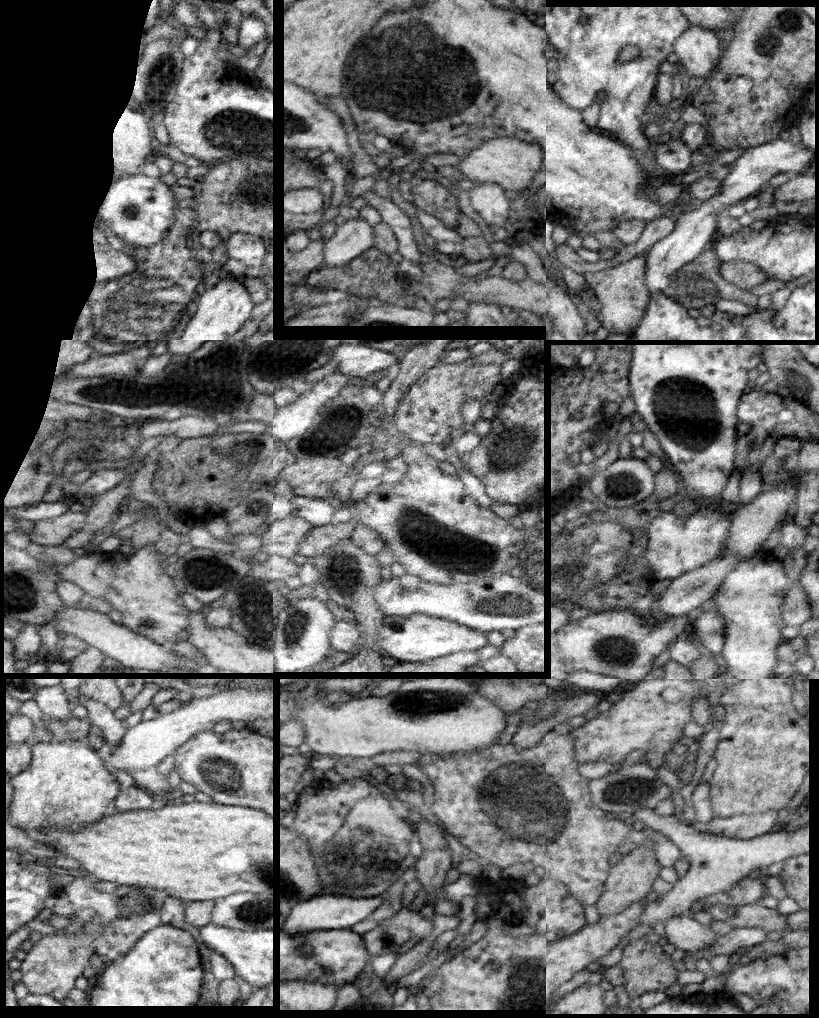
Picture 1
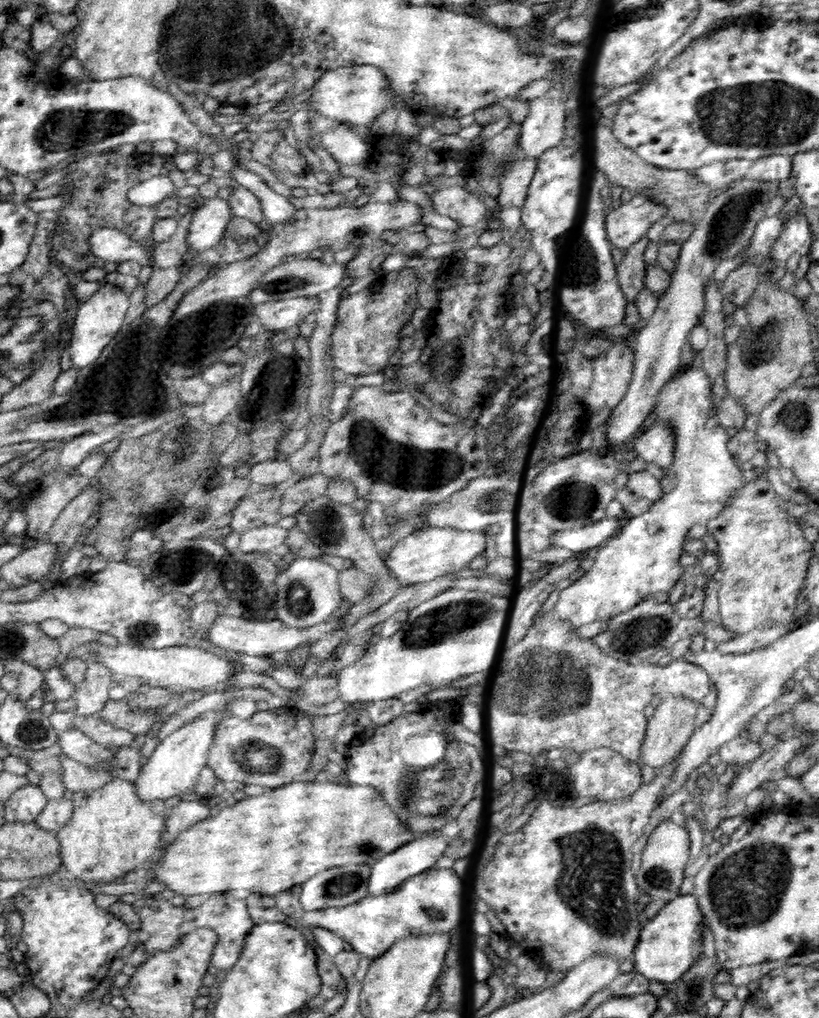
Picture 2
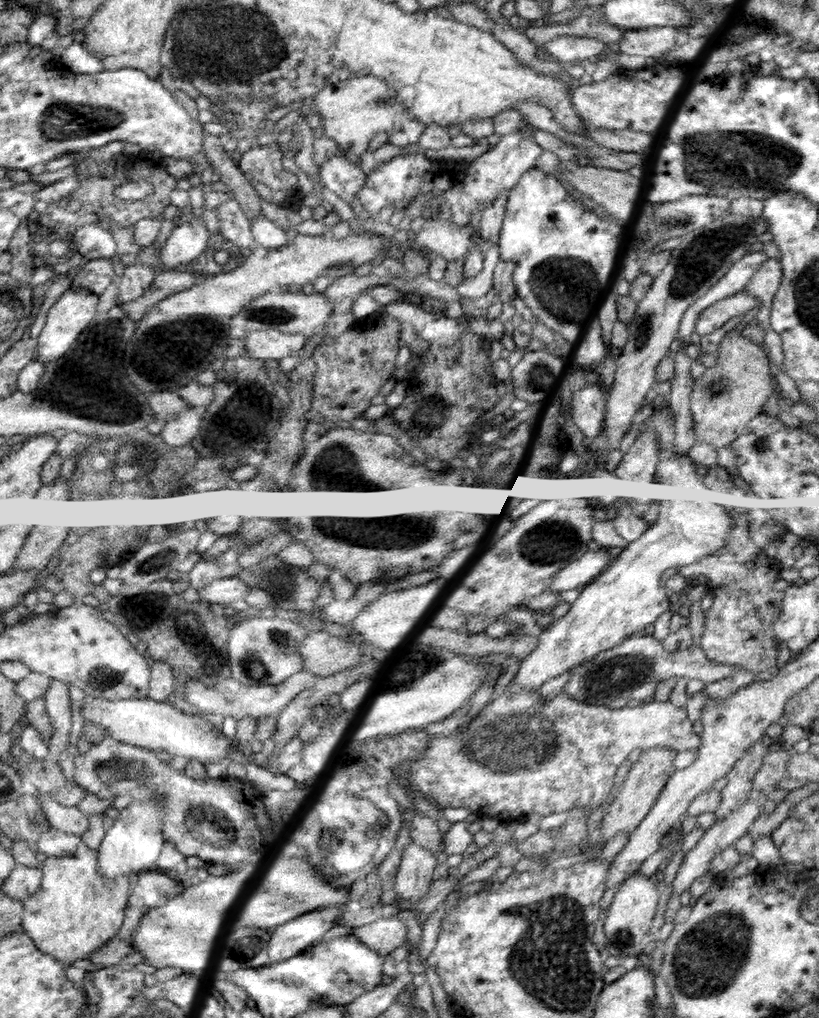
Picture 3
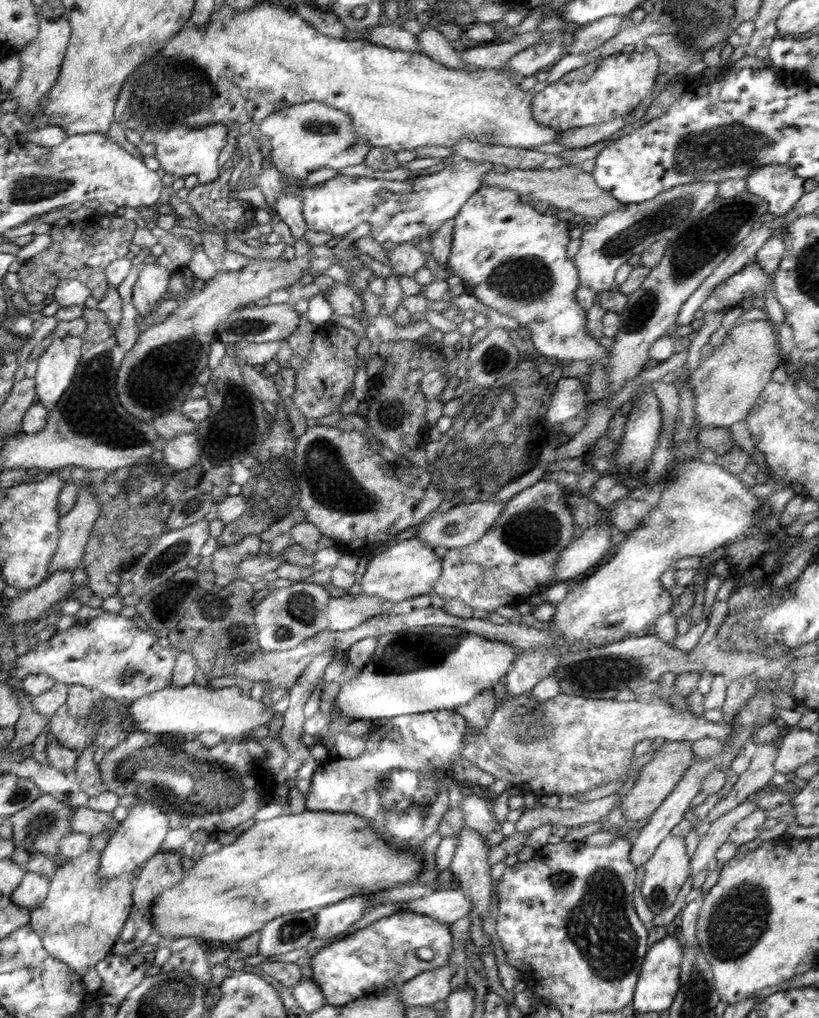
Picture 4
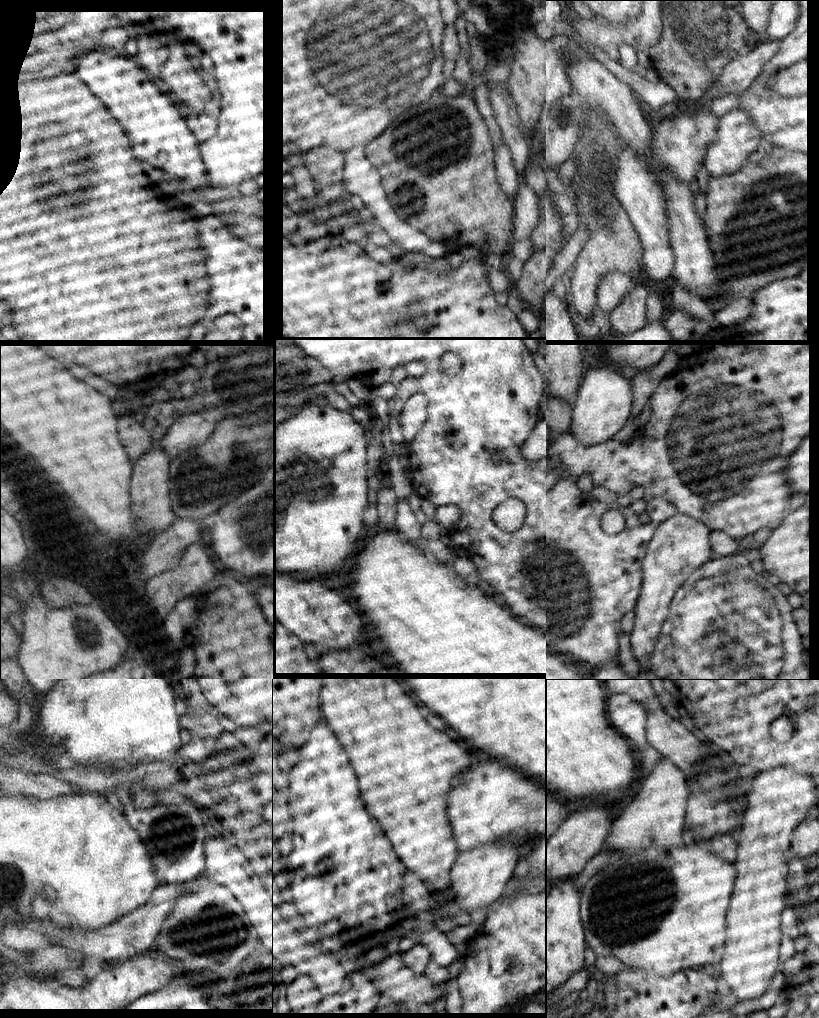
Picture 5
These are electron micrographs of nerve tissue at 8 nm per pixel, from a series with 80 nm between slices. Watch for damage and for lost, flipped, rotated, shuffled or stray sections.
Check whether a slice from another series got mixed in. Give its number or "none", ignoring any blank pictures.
5

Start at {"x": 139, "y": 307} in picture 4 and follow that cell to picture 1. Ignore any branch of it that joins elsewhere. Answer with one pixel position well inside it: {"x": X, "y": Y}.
{"x": 352, "y": 239}

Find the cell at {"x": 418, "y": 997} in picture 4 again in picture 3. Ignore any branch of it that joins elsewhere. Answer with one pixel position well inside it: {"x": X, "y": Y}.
{"x": 362, "y": 1012}

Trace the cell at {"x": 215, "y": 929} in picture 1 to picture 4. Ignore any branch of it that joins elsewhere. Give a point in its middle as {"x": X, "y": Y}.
{"x": 381, "y": 957}

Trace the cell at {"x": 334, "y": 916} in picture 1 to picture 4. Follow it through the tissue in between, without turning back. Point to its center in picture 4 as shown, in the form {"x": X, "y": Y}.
{"x": 333, "y": 919}

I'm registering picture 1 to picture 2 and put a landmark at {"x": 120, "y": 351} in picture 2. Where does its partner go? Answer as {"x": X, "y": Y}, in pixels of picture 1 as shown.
{"x": 216, "y": 351}

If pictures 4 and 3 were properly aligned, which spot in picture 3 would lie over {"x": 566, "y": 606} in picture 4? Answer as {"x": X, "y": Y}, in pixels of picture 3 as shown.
{"x": 577, "y": 609}

